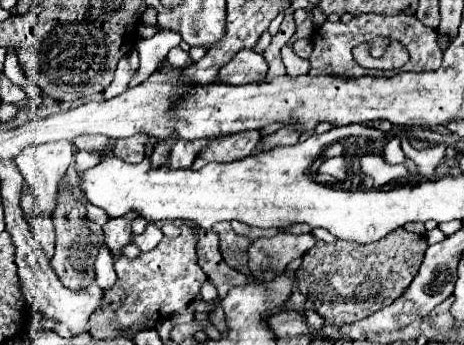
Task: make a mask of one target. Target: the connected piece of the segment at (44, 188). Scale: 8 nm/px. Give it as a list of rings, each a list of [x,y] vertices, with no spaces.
[[[61,140],[61,142],[49,142],[49,144],[35,144],[35,146],[27,146],[19,156],[17,156],[17,168],[21,170],[27,186],[33,188],[37,200],[35,200],[35,214],[53,214],[55,208],[55,194],[57,194],[57,172],[59,172],[59,180],[65,174],[65,170],[71,166],[73,160],[73,144],[69,140]]]

